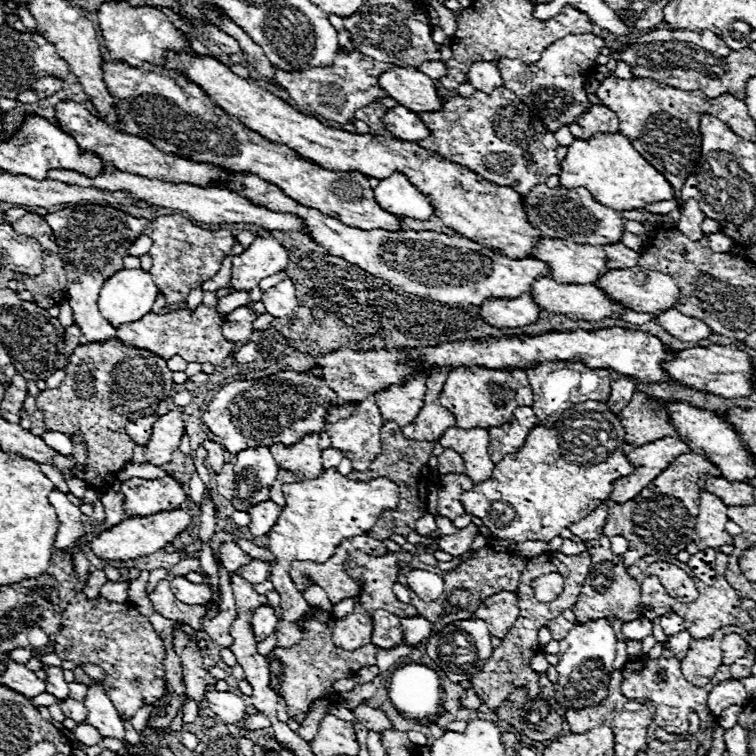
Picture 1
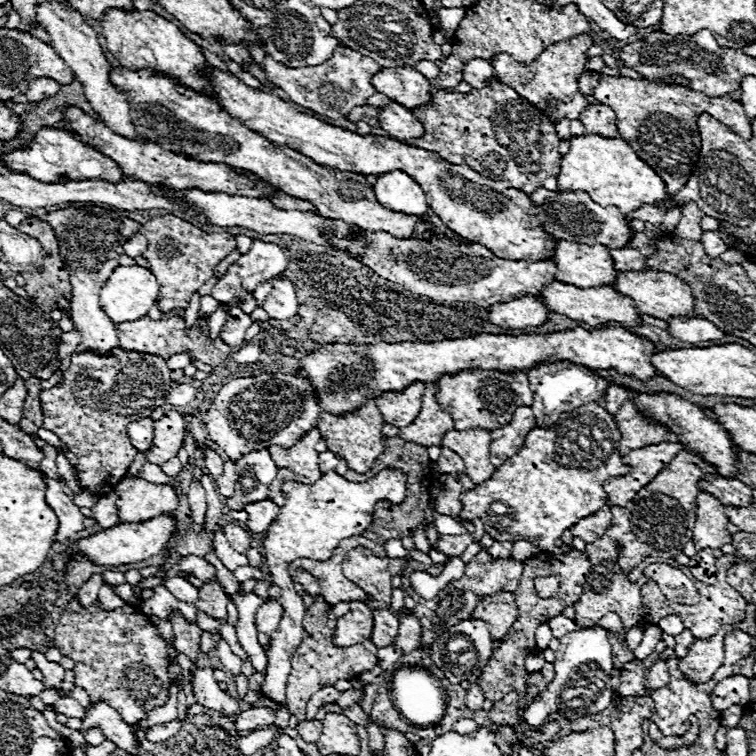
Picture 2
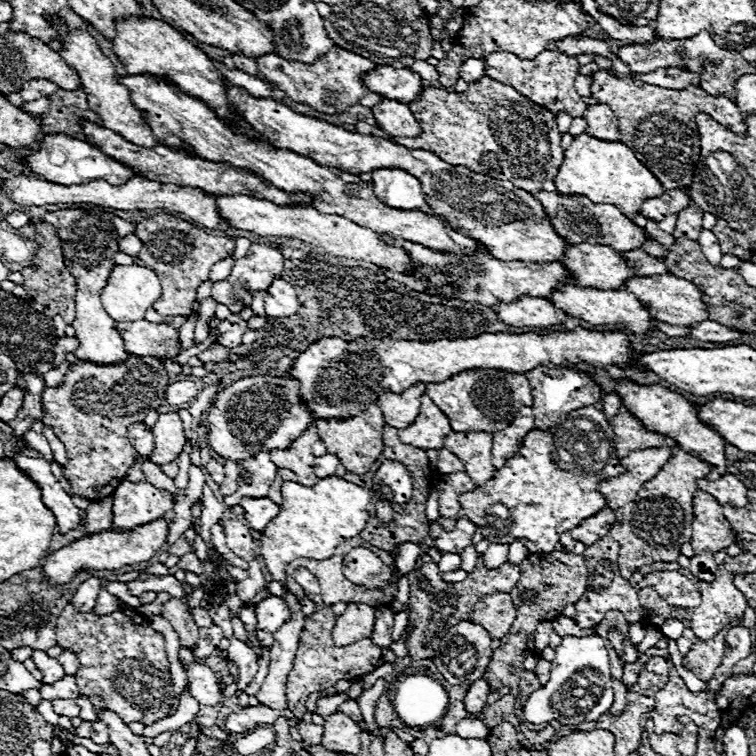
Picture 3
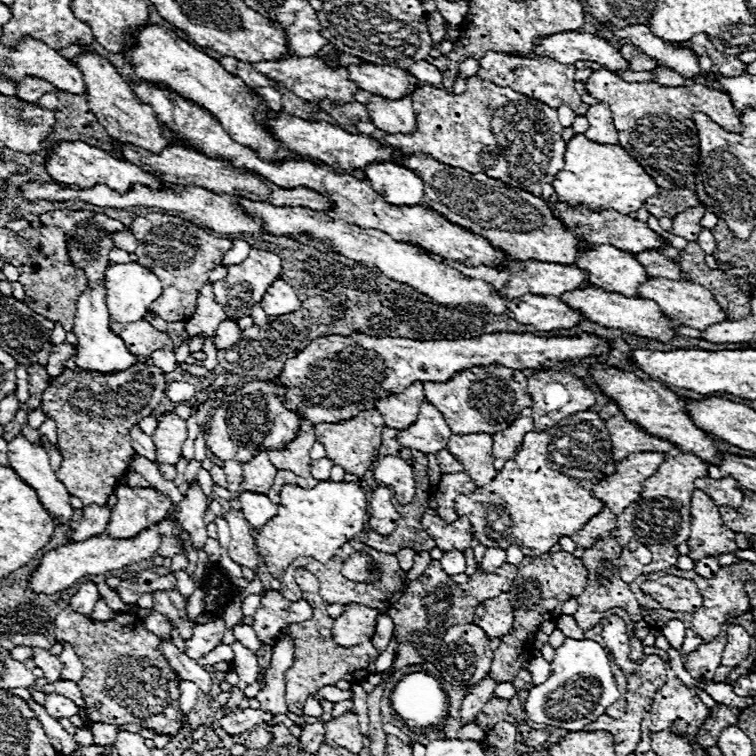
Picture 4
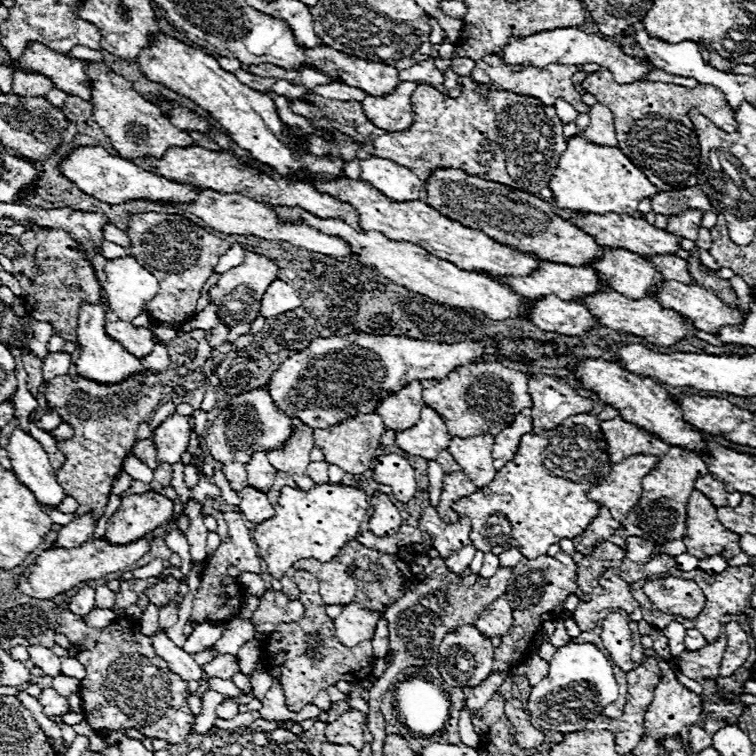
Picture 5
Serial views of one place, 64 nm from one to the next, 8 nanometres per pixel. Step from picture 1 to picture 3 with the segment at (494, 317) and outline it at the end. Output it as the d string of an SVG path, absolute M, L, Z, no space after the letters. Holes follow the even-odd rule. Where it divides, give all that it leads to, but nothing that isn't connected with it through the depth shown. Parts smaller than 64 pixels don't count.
M524 296L514 302L502 302L496 308L498 320L522 328L522 326L534 326L534 328L548 328L552 324L560 324L564 320L564 312L554 308L548 298L532 298Z

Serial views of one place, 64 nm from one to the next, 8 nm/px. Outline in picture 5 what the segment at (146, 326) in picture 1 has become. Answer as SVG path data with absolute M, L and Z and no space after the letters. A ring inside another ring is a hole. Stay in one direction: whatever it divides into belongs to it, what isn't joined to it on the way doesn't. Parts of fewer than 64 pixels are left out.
M122 320L106 322L106 334L110 334L110 338L118 340L136 358L148 356L156 344L162 344L160 338L152 338L154 336L152 330L148 330L144 326L132 326Z

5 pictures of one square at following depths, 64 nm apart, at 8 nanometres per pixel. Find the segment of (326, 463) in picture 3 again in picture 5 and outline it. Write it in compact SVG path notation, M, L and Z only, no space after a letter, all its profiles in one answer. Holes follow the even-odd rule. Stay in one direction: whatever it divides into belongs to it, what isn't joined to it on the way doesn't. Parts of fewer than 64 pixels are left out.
M312 462L312 464L308 466L308 476L310 476L316 484L328 482L328 464L326 464L326 462Z

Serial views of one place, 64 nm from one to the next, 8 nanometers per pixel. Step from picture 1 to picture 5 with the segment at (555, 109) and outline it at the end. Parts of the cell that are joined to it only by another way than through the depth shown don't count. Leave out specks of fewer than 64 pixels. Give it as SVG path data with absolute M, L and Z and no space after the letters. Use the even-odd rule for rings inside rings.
M486 54L476 62L476 68L472 70L472 78L488 88L494 90L514 90L516 94L530 94L538 98L540 102L546 102L546 106L554 106L558 98L566 100L568 104L574 106L578 112L588 112L588 106L580 100L580 94L574 90L572 84L572 74L576 72L576 66L562 66L562 64L550 64L546 68L532 68L532 66L508 66L504 58L498 54Z

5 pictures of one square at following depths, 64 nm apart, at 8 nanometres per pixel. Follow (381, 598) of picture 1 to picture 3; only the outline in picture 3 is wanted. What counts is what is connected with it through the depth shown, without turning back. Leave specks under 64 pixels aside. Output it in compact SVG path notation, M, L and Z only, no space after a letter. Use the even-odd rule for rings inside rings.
M358 547L350 550L342 564L342 574L350 578L350 582L366 586L370 590L382 588L388 584L394 568L376 558L376 554L368 548Z

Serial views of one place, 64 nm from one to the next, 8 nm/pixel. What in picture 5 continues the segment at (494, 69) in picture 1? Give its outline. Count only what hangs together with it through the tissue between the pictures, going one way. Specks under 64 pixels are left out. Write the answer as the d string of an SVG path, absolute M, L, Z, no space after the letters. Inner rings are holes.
M454 58L452 60L452 68L460 74L460 76L468 76L472 70L474 70L476 62L474 60L468 60L468 58Z

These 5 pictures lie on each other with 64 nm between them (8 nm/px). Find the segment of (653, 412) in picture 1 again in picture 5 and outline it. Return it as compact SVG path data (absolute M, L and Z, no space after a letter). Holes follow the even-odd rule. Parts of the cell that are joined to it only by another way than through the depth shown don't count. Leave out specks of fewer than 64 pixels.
M620 416L614 420L600 422L600 428L608 442L608 454L612 464L622 462L622 458L630 454L662 456L670 450L670 444L654 438L652 434L640 430L636 424L622 420Z

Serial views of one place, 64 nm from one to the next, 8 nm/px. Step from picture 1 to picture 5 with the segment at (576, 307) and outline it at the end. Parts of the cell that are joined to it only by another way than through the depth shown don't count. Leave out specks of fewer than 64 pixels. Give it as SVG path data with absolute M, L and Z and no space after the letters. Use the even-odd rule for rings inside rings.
M598 292L598 294L588 294L584 298L578 298L578 302L582 302L590 310L590 314L594 314L598 318L598 322L602 326L618 330L618 332L642 336L648 342L658 344L658 346L672 346L680 340L694 338L696 328L692 326L690 320L684 320L682 316L678 318L678 314L672 312L672 310L664 310L650 296L644 296L642 300L630 300L630 298L624 298L618 292Z

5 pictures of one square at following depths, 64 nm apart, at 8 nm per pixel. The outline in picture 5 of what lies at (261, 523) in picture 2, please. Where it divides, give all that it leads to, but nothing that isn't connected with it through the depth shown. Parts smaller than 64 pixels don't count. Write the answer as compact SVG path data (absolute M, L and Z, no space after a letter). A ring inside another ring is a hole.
M242 488L238 492L238 496L242 498L242 502L240 502L242 514L246 516L246 520L250 520L254 524L264 522L276 514L274 506L268 502L266 494L256 490L256 488Z

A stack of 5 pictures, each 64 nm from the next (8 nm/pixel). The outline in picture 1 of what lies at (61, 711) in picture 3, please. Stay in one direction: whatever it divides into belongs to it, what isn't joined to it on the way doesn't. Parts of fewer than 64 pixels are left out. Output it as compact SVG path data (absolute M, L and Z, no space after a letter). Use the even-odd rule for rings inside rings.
M68 698L68 700L64 700L64 702L60 702L60 706L62 706L62 712L66 714L66 718L72 718L72 720L76 720L76 722L84 722L86 720L86 708L82 706L82 702L76 702L76 700L72 700L72 698Z

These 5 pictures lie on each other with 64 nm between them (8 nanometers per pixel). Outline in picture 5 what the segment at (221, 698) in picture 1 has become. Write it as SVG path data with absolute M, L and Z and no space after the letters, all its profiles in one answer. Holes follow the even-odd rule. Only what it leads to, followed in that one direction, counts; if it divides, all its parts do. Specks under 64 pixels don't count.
M164 632L154 634L152 636L152 646L154 650L166 660L168 668L174 670L182 680L196 680L202 682L206 678L206 674L202 672L202 668L194 662L194 658L190 654L186 654L182 648L178 648Z

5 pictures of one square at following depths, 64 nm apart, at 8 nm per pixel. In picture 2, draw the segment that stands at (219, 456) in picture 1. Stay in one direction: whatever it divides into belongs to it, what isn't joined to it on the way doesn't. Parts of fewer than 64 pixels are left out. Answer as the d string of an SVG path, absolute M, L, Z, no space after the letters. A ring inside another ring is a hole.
M210 446L204 448L204 454L206 454L206 458L204 458L204 466L206 466L206 470L212 474L212 478L216 480L216 478L222 474L224 460L222 460L220 454L218 454L214 448L210 448Z

